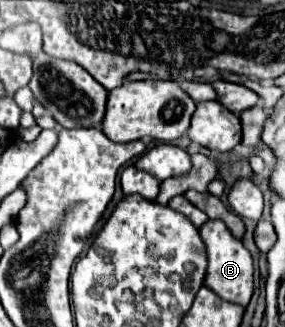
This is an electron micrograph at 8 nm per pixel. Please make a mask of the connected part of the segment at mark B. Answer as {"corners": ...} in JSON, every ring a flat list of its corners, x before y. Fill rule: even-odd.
{"corners":[[207,221,199,235,207,245,207,273,205,273,205,287,209,287,215,295,223,301,237,303,245,307,253,295,253,259,251,253,243,247,241,241,231,237,231,231,223,225,223,221]]}

